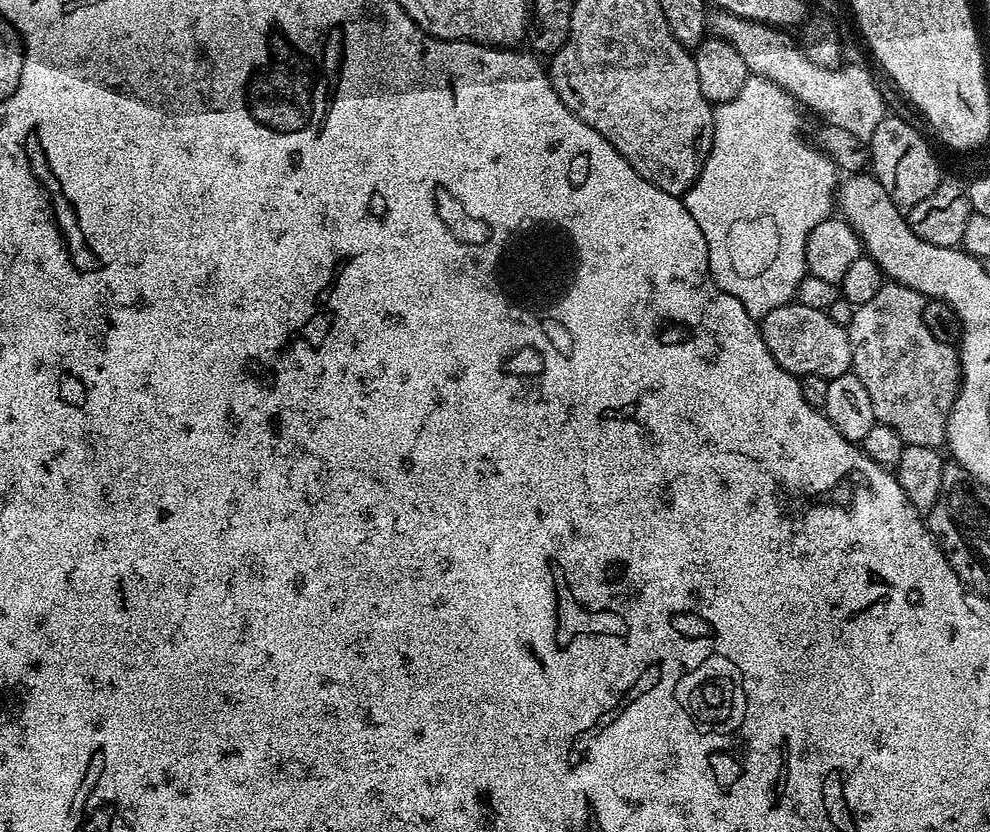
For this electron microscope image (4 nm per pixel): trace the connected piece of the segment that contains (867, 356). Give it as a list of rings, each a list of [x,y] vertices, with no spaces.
[[[884,282],[870,302],[854,308],[847,326],[852,347],[851,371],[866,386],[874,405],[877,424],[890,426],[910,446],[939,449],[948,434],[948,419],[957,394],[960,393],[960,354],[951,343],[938,341],[923,321],[926,298],[905,284]]]

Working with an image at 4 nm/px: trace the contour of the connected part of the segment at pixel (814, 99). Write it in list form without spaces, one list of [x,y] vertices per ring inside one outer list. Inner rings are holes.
[[[715,11],[709,17],[709,31],[738,50],[751,75],[764,77],[782,86],[795,97],[797,103],[816,112],[819,119],[848,130],[859,140],[869,141],[874,127],[887,115],[877,79],[862,66],[845,63],[831,68],[822,67],[814,63],[802,48],[794,46],[783,29],[743,19],[729,12]]]

